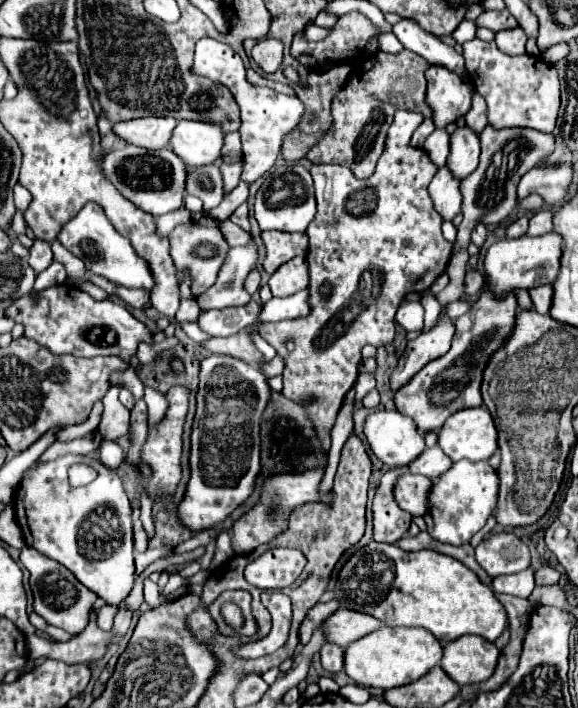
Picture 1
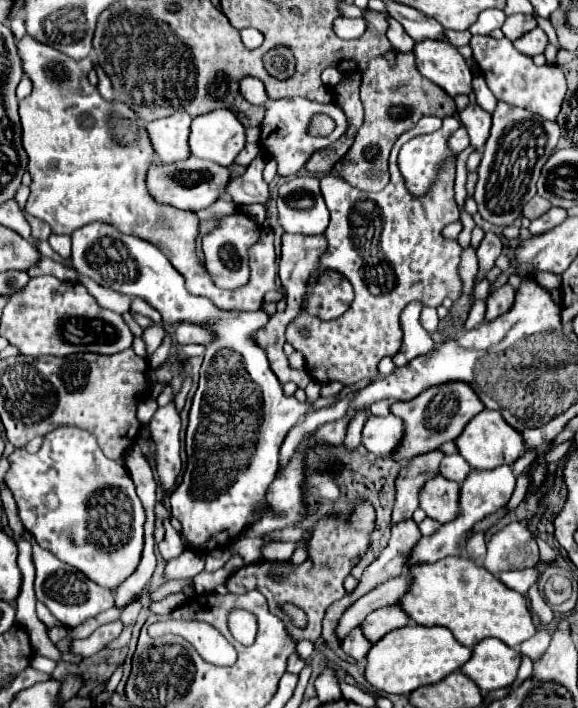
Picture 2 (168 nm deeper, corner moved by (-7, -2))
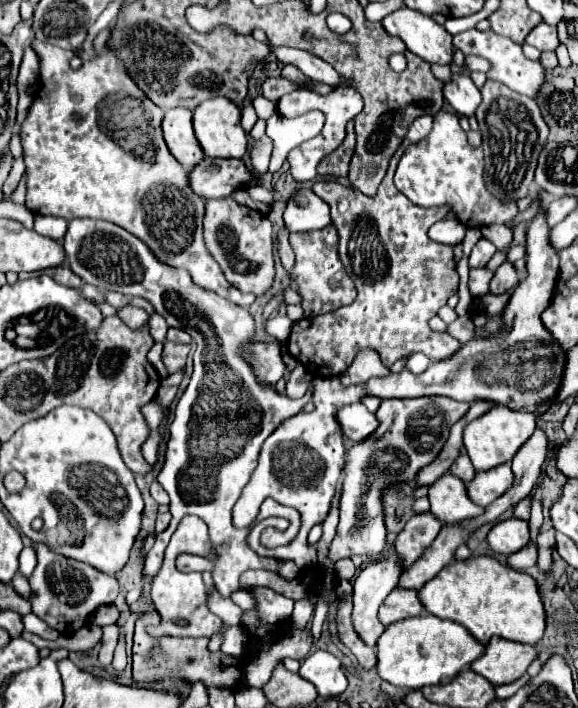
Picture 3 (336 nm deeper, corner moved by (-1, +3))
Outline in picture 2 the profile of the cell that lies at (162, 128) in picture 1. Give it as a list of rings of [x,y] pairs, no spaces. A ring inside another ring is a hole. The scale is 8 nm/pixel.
[[[185,112],[159,118],[147,124],[151,146],[161,162],[177,162],[191,156],[187,144],[189,124],[191,124],[191,116]]]

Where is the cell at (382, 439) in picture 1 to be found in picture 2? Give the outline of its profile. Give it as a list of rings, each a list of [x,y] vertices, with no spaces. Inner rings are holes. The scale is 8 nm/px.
[[[369,416],[363,428],[363,446],[375,456],[391,456],[405,436],[405,424],[401,418],[389,416]]]

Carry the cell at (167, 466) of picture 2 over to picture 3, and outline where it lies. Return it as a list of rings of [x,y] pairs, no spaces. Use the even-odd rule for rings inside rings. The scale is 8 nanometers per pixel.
[[[155,343],[155,345],[151,347],[151,351],[149,351],[149,361],[153,363],[153,367],[155,367],[163,377],[167,377],[167,369],[165,369],[165,365],[163,365],[163,361],[161,361],[161,351],[163,351],[163,343]]]

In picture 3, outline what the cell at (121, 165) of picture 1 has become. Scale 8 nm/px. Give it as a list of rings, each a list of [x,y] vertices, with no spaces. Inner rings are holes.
[[[205,157],[191,175],[191,187],[203,199],[223,199],[237,189],[247,189],[257,185],[255,173],[243,163],[243,159],[215,159]]]

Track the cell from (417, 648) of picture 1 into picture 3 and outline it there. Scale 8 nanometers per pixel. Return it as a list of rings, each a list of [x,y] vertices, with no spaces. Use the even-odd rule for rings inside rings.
[[[423,613],[419,617],[395,621],[385,629],[385,633],[379,637],[377,673],[381,679],[407,689],[447,685],[483,653],[485,645],[475,641],[475,637],[459,623],[443,621],[431,613]]]

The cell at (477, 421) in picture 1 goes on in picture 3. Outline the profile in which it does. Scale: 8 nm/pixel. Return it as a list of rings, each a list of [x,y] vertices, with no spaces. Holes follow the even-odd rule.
[[[497,405],[487,415],[481,415],[479,419],[471,421],[467,425],[467,431],[463,433],[463,443],[467,449],[467,455],[473,461],[473,467],[477,471],[489,471],[501,463],[507,463],[515,457],[519,447],[533,435],[535,425],[537,425],[539,413],[529,413],[525,409],[513,411],[505,405]]]

